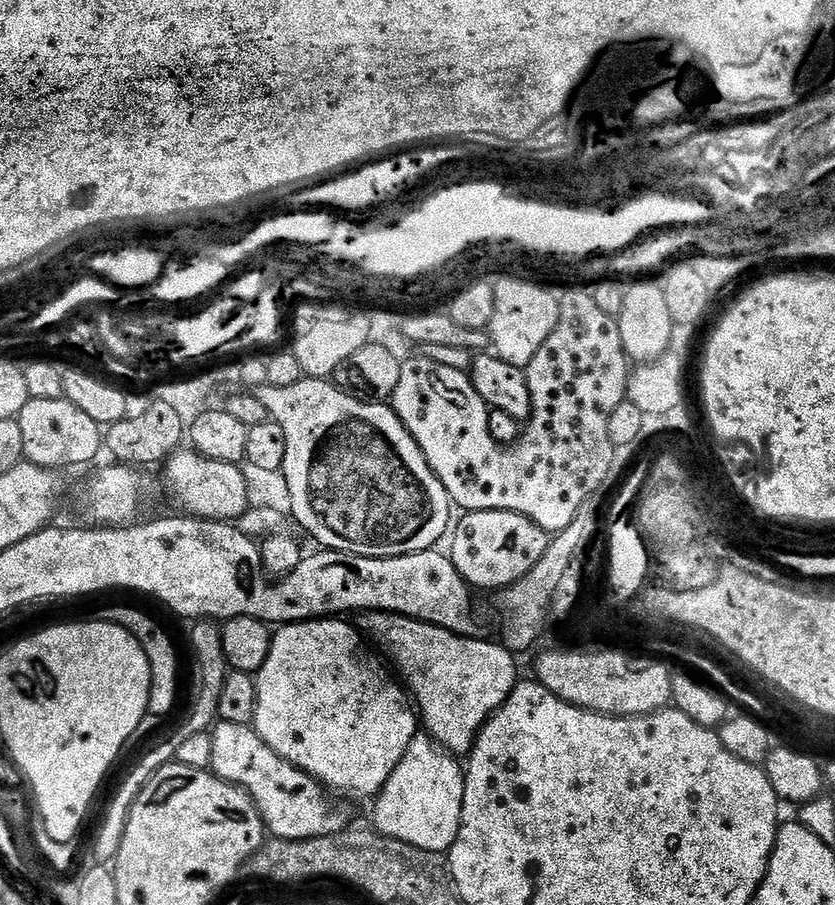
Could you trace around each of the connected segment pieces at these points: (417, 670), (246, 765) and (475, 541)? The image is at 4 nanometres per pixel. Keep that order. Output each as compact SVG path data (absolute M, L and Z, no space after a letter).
M365 612L359 620L359 631L373 645L380 644L383 640L388 643L388 652L396 659L396 664L404 675L403 683L414 697L419 719L423 727L424 724L428 727L425 728L427 735L431 736L446 752L453 754L471 752L476 744L476 735L480 733L482 726L504 705L506 698L510 698L510 694L516 689L518 675L516 676L515 658L517 657L503 643L457 636L455 632L448 632L433 624L424 624L421 620L398 618L392 612Z
M220 722L211 729L211 733L214 742L211 771L219 780L237 784L248 793L264 819L265 829L275 839L313 840L333 836L349 827L347 814L332 805L333 797L324 785L319 784L309 772L295 768L286 762L286 758L274 754L274 750L270 750L270 746L266 746L266 742L256 733L255 727Z
M506 510L489 512L464 512L455 521L451 533L450 555L458 574L468 581L473 589L497 588L503 590L518 583L546 554L549 533L542 531L530 518Z

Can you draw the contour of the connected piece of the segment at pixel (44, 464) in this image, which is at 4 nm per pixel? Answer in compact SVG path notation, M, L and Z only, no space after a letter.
M29 398L18 417L22 426L24 460L40 468L65 470L88 464L102 452L102 426L89 418L74 402L54 398Z

